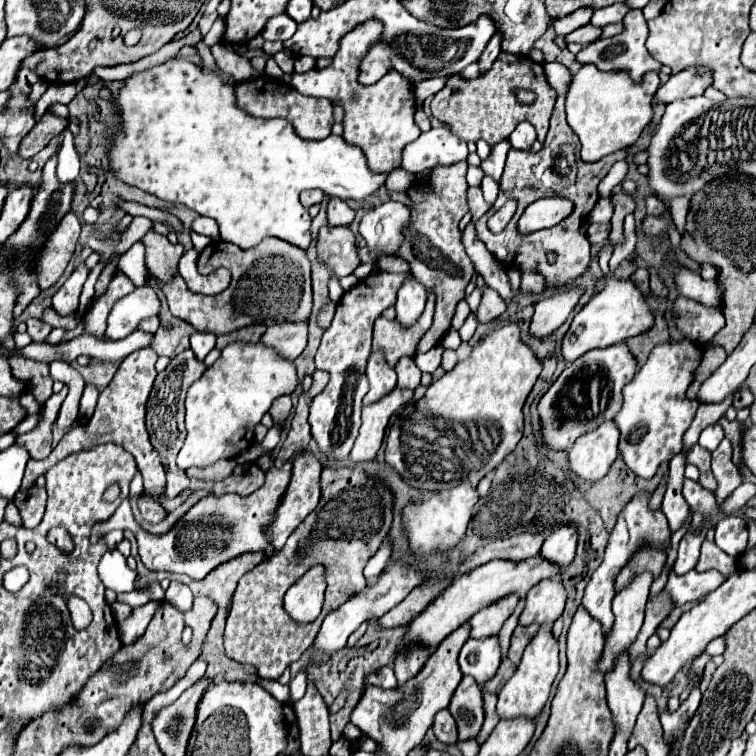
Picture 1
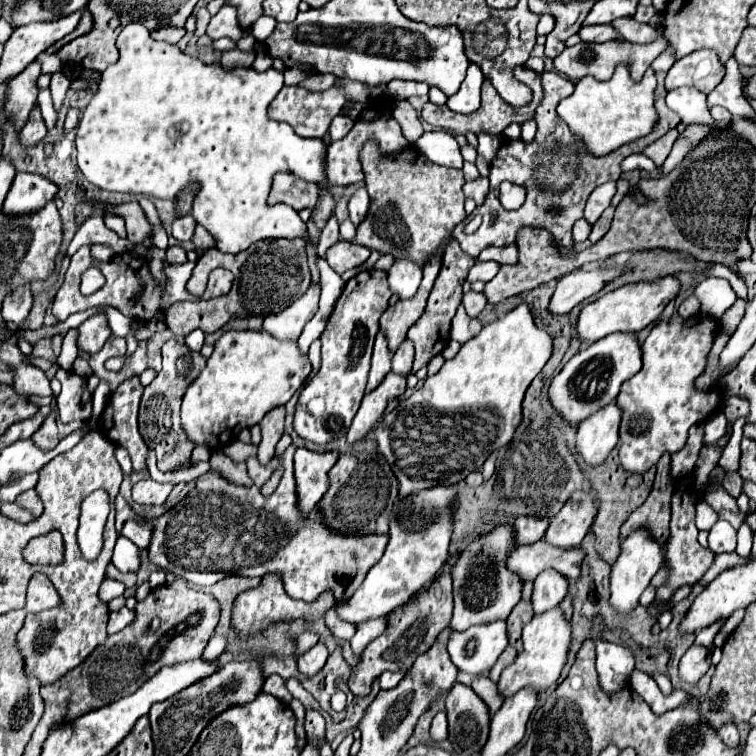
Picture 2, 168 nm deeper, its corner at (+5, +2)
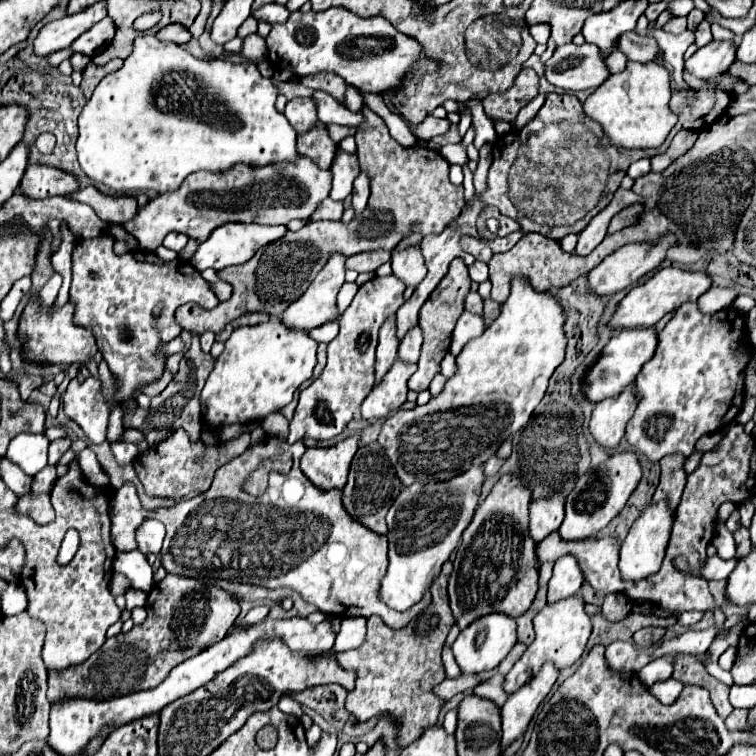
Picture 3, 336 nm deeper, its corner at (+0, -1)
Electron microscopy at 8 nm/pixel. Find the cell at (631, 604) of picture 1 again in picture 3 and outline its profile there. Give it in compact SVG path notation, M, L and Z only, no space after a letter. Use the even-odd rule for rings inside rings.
M661 501L657 505L649 505L643 511L643 515L633 523L633 527L629 529L629 535L621 543L621 555L619 555L621 579L637 583L637 581L641 581L641 579L645 579L661 569L667 541L669 541L669 533L671 533L671 523L673 523L673 515L671 515L665 501Z

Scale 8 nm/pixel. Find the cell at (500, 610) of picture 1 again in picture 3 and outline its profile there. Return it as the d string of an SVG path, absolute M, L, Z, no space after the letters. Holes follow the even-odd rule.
M503 475L487 499L477 507L473 521L463 531L449 579L449 599L459 629L469 627L469 623L481 619L481 615L503 613L515 619L531 607L539 589L539 563L535 557L535 543L527 531L529 501L531 491L523 487L515 475Z

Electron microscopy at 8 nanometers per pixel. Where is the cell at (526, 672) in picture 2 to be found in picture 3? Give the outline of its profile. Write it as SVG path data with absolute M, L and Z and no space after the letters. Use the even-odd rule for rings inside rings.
M577 595L567 597L555 605L545 605L539 615L535 615L533 625L535 625L535 641L527 647L523 657L513 665L513 669L507 673L503 689L507 693L519 691L531 677L537 675L537 671L543 667L543 663L553 661L553 665L563 671L565 667L571 667L585 651L589 633L591 633L591 621L589 615L583 611L585 601Z

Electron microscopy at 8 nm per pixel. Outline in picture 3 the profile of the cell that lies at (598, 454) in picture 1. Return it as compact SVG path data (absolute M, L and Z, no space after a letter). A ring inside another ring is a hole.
M627 385L621 395L609 397L595 405L589 421L589 433L601 447L615 449L625 435L625 425L633 417L635 407L637 407L635 385Z

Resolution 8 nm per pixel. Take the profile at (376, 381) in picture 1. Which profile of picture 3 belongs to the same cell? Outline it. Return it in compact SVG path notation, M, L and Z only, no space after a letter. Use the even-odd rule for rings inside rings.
M389 317L379 331L377 363L375 363L375 381L377 383L385 377L389 367L397 361L397 347L399 347L399 339L395 337L395 317Z

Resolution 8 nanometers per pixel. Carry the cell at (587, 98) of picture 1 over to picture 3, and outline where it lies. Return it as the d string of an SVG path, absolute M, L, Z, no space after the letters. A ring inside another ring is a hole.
M629 61L625 71L611 75L587 97L583 103L583 113L597 121L609 141L617 147L661 147L677 123L677 115L669 109L669 97L669 71L663 65Z

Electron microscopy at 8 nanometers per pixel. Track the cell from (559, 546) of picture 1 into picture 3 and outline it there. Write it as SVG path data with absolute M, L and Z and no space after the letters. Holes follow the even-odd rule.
M633 451L613 453L607 461L599 465L599 469L581 475L577 479L575 489L565 499L565 519L559 527L561 539L577 541L577 539L595 537L625 507L639 479L641 479L641 467Z

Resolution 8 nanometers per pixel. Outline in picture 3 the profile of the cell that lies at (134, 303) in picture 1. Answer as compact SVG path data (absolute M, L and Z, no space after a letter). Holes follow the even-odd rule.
M33 299L21 317L19 323L19 335L23 335L23 349L25 357L31 361L49 361L49 363L83 363L95 357L97 343L93 339L93 333L85 327L79 327L73 323L73 305L67 303L55 313L49 313L49 309L39 309L37 299Z

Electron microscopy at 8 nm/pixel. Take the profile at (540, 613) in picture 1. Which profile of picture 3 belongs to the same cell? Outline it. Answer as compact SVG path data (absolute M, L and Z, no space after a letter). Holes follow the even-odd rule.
M571 555L561 557L553 567L553 577L549 579L547 603L557 603L561 599L577 595L581 589L581 583L583 583L583 573L577 561Z

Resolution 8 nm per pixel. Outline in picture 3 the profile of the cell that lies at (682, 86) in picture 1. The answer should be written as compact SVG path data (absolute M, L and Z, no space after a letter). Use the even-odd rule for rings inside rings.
M711 41L705 47L697 49L693 57L685 61L685 69L699 77L711 79L723 75L735 61L735 47L729 41Z

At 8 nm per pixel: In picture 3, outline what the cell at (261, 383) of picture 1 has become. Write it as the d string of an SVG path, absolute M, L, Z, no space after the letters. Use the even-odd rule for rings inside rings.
M279 321L235 329L201 391L203 421L215 429L221 425L263 421L291 403L299 385L311 379L315 363L317 343L307 331L289 331Z

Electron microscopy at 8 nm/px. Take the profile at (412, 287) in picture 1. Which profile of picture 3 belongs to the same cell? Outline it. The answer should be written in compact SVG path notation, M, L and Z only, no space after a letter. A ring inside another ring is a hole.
M409 247L405 251L393 253L391 265L393 265L393 275L401 279L401 283L405 283L407 287L417 287L427 275L425 259L419 247Z

